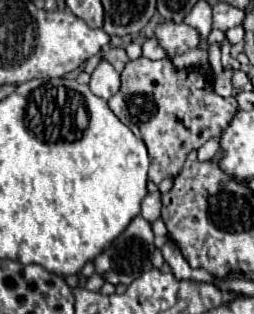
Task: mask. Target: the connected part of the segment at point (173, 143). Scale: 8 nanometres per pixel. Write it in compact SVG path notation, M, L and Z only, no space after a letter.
M137 58L129 60L127 66L121 72L121 88L109 98L109 108L113 114L133 130L135 136L139 136L151 158L151 168L149 168L149 180L159 184L165 178L173 178L179 174L183 168L183 162L191 150L201 148L209 138L217 138L221 130L231 122L237 110L237 100L233 96L223 98L213 90L213 82L205 76L201 76L195 68L175 68L171 58L161 58L161 60L149 60L149 58Z

